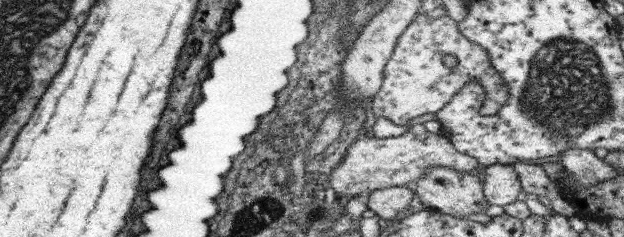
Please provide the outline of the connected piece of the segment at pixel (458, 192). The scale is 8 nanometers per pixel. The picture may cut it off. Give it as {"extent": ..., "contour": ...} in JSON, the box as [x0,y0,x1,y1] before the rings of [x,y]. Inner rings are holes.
{"extent":[414,167,488,220],"contour":[[[428,167],[425,173],[417,178],[417,185],[414,190],[416,196],[424,207],[430,211],[436,211],[446,216],[452,216],[456,220],[462,220],[470,214],[484,214],[488,208],[488,202],[484,199],[482,183],[468,172],[460,172],[444,167]]]}

